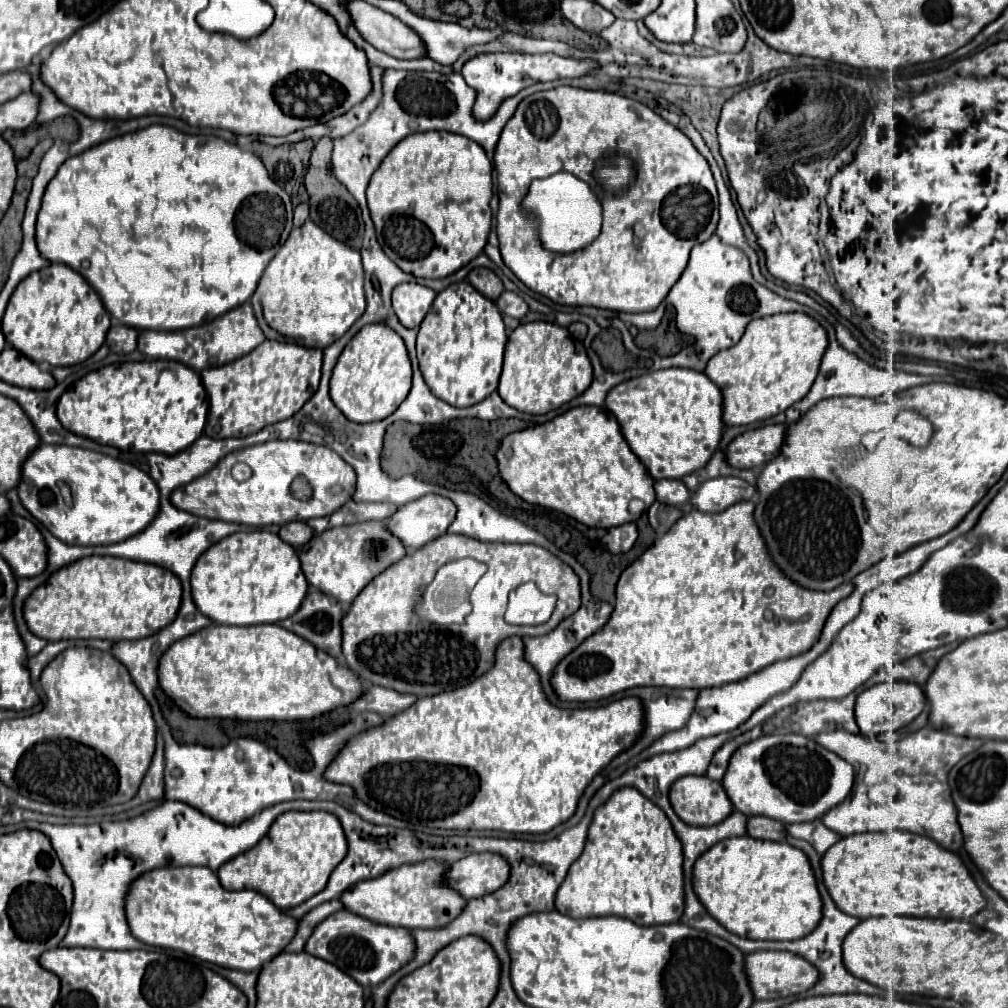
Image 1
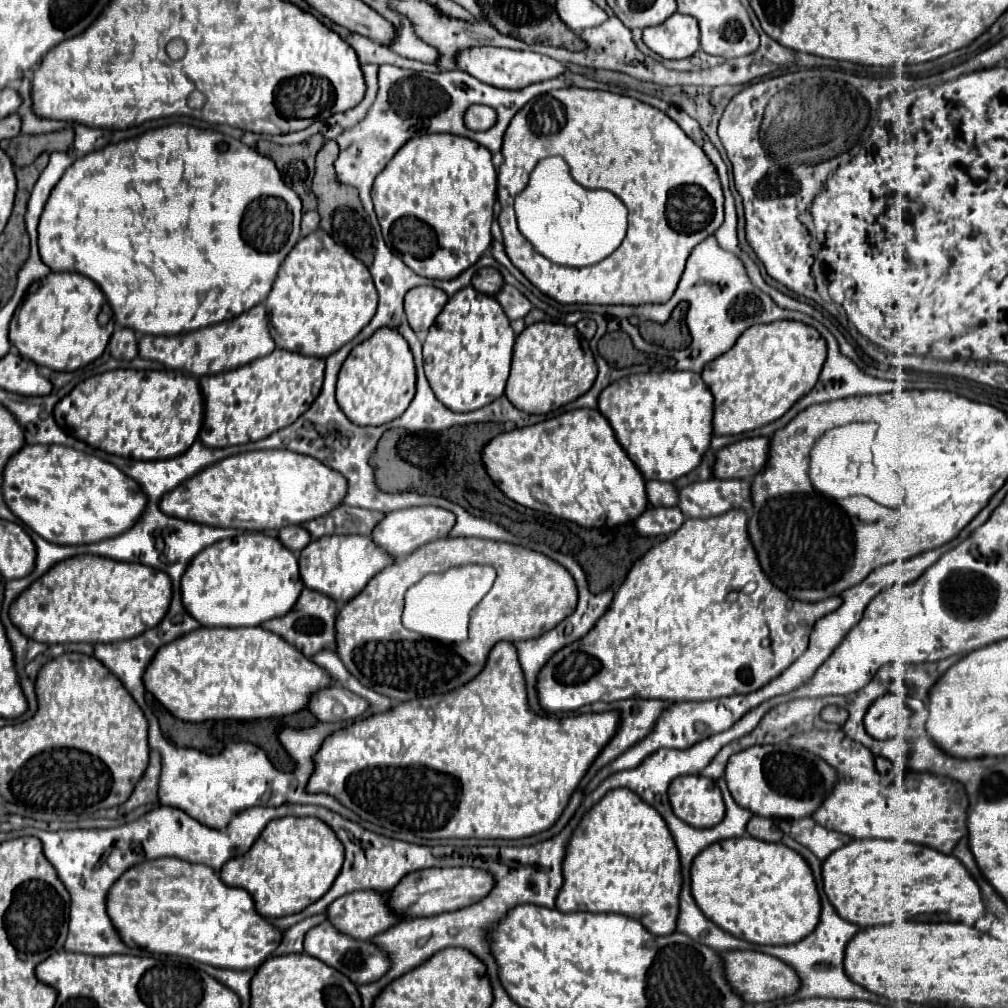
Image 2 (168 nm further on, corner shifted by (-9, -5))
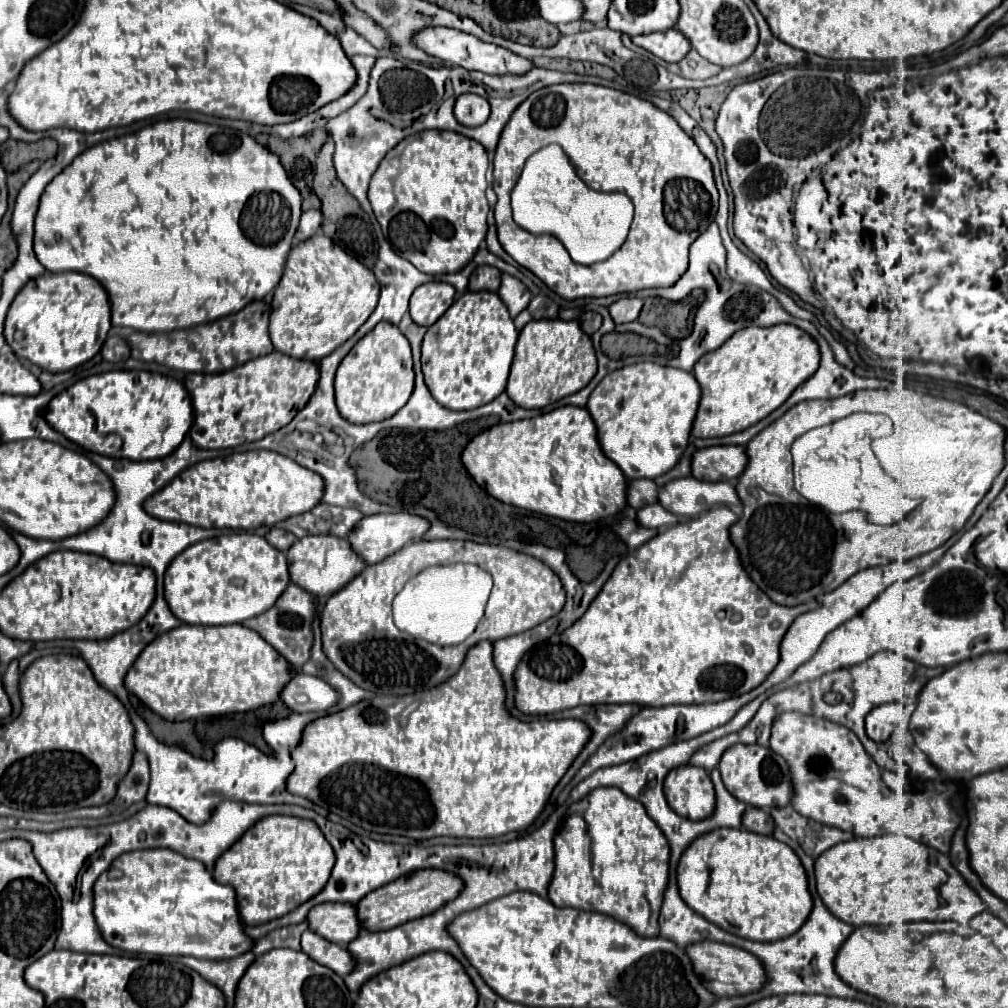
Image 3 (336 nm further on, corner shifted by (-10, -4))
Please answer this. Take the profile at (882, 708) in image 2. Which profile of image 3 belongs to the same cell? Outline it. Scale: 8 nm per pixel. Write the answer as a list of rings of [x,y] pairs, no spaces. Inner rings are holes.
[[[898,702],[882,704],[882,706],[876,706],[874,710],[870,710],[870,714],[866,716],[868,738],[872,738],[874,742],[888,742],[888,738],[892,736],[894,728],[896,728],[898,716],[900,716],[900,704]]]

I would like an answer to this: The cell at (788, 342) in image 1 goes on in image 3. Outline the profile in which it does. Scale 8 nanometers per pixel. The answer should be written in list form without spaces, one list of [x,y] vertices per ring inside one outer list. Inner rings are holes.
[[[776,324],[772,328],[750,326],[734,332],[730,340],[726,340],[718,350],[704,354],[694,366],[694,376],[698,374],[702,398],[690,434],[696,438],[718,438],[754,426],[758,420],[774,412],[804,380],[808,380],[818,370],[818,362],[820,352],[812,336],[792,324]]]

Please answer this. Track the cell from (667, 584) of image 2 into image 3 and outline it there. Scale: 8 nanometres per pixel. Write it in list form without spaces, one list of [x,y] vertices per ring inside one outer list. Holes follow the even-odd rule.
[[[716,506],[710,508],[708,512],[700,514],[698,518],[684,522],[684,524],[676,524],[672,528],[668,528],[662,534],[656,534],[656,538],[648,540],[646,544],[642,544],[638,550],[634,550],[630,556],[624,556],[612,576],[606,580],[606,584],[602,586],[602,590],[598,592],[598,596],[592,600],[592,604],[588,606],[588,610],[584,612],[582,618],[578,618],[568,630],[564,630],[562,634],[554,634],[548,640],[536,644],[534,648],[530,648],[522,660],[516,666],[514,672],[514,686],[516,686],[516,694],[514,694],[514,706],[524,712],[524,714],[552,714],[552,712],[560,712],[566,708],[574,708],[574,706],[596,706],[596,704],[638,704],[638,706],[668,706],[668,704],[704,704],[704,702],[720,702],[726,698],[734,698],[740,694],[746,694],[750,690],[754,690],[756,686],[760,686],[768,674],[774,670],[774,666],[780,660],[780,640],[786,634],[788,626],[804,612],[814,610],[818,606],[818,602],[806,602],[806,604],[798,604],[798,606],[780,606],[776,602],[770,602],[770,598],[766,598],[766,594],[762,594],[754,582],[750,582],[750,576],[746,574],[746,570],[742,570],[742,564],[738,562],[738,552],[734,550],[734,546],[730,546],[730,536],[728,536],[728,528],[738,520],[738,516],[726,508],[726,506]]]

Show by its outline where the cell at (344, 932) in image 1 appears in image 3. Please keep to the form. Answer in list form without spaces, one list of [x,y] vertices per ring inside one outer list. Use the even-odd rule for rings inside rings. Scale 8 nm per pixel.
[[[310,930],[302,934],[302,952],[308,954],[318,964],[334,970],[338,976],[350,974],[350,966],[354,966],[354,958],[350,958],[344,946],[322,940],[318,934]]]

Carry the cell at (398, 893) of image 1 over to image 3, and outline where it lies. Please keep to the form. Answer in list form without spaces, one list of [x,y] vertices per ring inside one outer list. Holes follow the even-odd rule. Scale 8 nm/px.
[[[338,902],[318,904],[308,912],[306,920],[310,930],[326,938],[328,942],[334,942],[340,946],[352,942],[360,932],[356,908],[352,904],[338,904]]]

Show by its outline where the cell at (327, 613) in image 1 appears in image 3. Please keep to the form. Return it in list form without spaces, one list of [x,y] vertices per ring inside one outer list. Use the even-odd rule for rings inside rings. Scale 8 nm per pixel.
[[[290,582],[288,588],[280,594],[278,602],[272,608],[262,612],[260,616],[244,620],[242,624],[246,628],[252,628],[254,632],[258,632],[298,672],[306,664],[306,660],[310,658],[310,646],[314,640],[312,620],[314,620],[314,596],[306,594],[304,590],[300,590],[300,586],[294,586],[294,582]],[[288,640],[294,640],[294,642],[288,644]]]

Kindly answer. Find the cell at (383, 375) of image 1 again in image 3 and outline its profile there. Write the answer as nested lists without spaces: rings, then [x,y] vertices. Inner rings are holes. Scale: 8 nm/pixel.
[[[380,322],[340,362],[336,370],[336,406],[352,424],[380,422],[394,416],[414,390],[412,354],[406,336],[390,322]]]

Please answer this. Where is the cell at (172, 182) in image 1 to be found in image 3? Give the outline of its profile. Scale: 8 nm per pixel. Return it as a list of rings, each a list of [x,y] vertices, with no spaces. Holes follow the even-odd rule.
[[[172,118],[148,125],[134,134],[120,136],[114,140],[100,142],[86,152],[78,154],[64,170],[46,186],[40,206],[36,212],[36,224],[34,224],[34,252],[38,262],[48,272],[82,272],[92,278],[96,278],[104,290],[110,296],[112,304],[112,324],[114,326],[126,326],[140,332],[170,332],[180,328],[198,326],[204,322],[212,322],[216,318],[234,314],[242,310],[242,306],[262,300],[268,292],[276,288],[276,284],[282,278],[286,256],[292,248],[292,240],[298,228],[300,220],[300,192],[296,186],[288,180],[286,170],[282,168],[276,154],[260,146],[254,138],[250,138],[244,132],[226,128],[226,126],[212,126],[204,122],[194,120],[182,120]]]

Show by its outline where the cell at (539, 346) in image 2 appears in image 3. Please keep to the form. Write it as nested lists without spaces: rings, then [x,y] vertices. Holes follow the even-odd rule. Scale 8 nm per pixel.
[[[532,320],[516,344],[506,394],[522,408],[542,408],[582,390],[596,374],[596,356],[590,336],[576,320]]]

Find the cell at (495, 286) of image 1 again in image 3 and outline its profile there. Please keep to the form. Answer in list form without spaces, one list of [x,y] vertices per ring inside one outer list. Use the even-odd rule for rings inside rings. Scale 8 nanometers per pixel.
[[[478,266],[468,282],[468,290],[478,292],[478,290],[488,290],[496,292],[500,286],[500,270],[494,266]]]

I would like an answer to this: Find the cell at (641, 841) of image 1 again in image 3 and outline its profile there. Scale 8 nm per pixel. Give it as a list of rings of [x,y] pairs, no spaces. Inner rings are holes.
[[[594,788],[590,794],[568,808],[566,820],[554,838],[556,870],[548,886],[548,898],[550,902],[554,898],[554,906],[602,912],[630,926],[638,936],[658,936],[658,916],[668,884],[668,860],[668,842],[638,800],[630,800],[618,788]]]

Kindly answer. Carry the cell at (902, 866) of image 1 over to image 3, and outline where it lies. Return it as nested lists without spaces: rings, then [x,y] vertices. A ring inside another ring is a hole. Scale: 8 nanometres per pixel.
[[[882,834],[874,838],[852,838],[832,846],[814,862],[816,892],[824,906],[842,922],[852,926],[864,924],[894,924],[894,922],[920,922],[920,920],[954,920],[968,924],[986,906],[978,894],[966,884],[960,872],[952,866],[950,858],[934,848],[928,848],[908,836]]]

